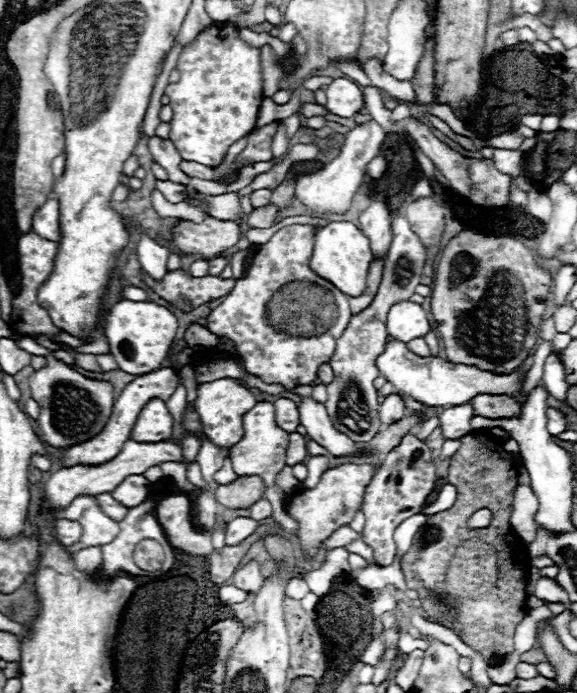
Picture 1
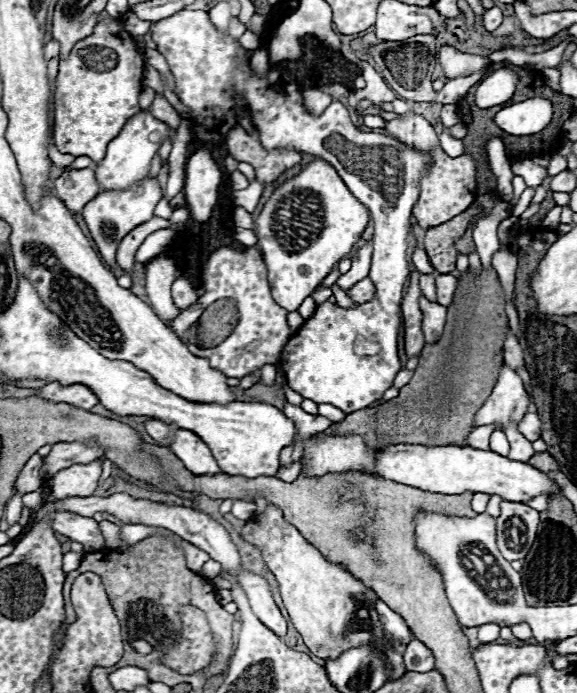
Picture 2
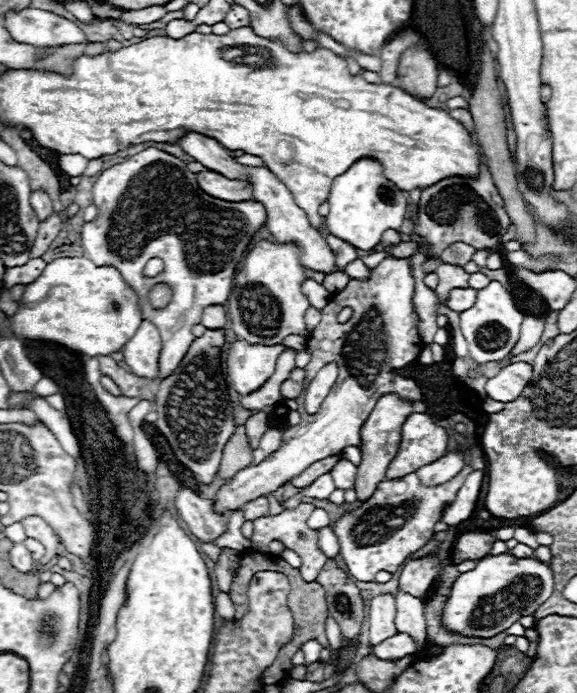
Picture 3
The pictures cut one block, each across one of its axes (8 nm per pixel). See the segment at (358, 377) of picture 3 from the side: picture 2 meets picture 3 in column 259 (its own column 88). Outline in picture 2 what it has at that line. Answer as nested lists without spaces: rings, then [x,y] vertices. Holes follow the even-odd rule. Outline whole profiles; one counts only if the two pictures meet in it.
[[[102,460],[90,464],[74,464],[60,470],[52,478],[52,496],[54,500],[64,500],[72,496],[92,496],[98,488],[102,474]]]

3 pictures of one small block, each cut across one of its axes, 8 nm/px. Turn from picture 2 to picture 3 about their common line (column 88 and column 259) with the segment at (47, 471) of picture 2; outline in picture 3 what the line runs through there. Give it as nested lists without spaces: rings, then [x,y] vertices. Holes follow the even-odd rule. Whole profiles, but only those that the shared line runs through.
[[[278,426],[268,428],[268,430],[264,432],[262,440],[260,440],[260,446],[252,452],[252,462],[254,462],[254,464],[260,464],[262,460],[266,460],[266,456],[270,456],[270,452],[278,450],[278,446],[280,446],[280,442],[282,442],[282,434],[284,434],[284,430],[278,428]]]

